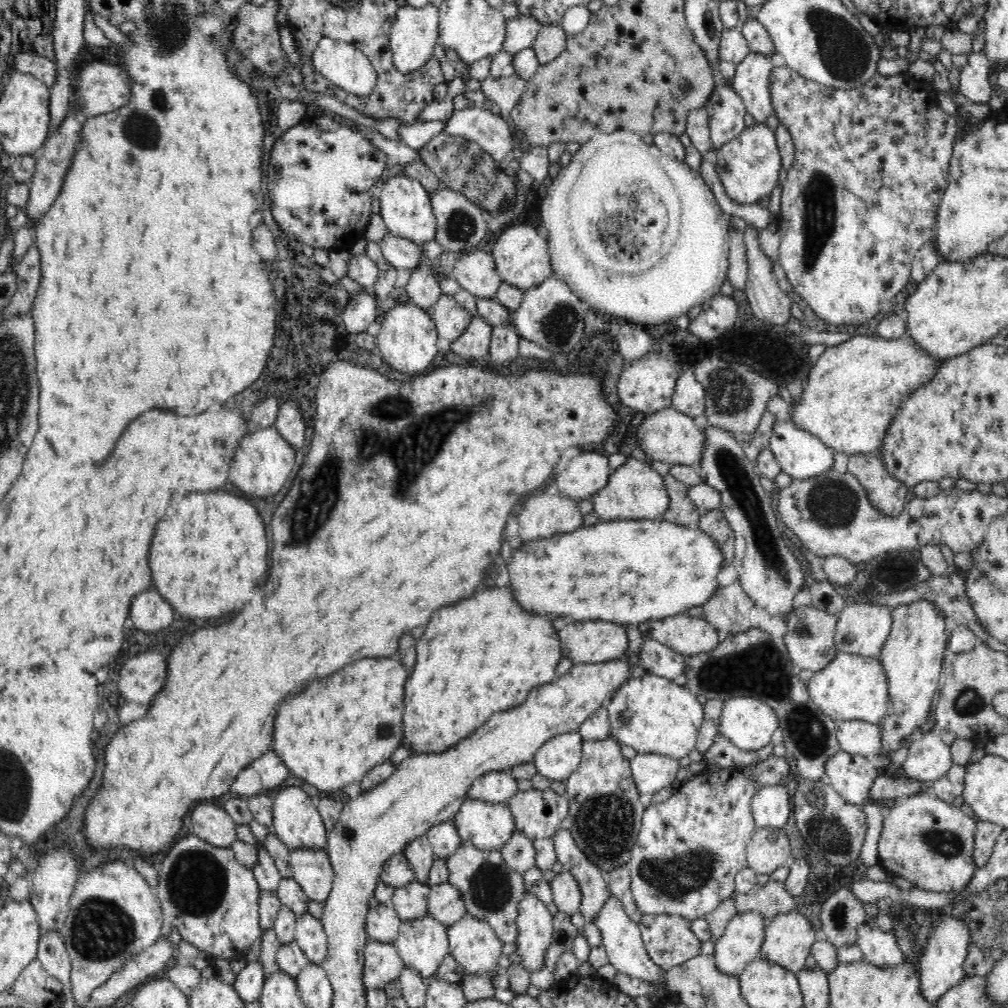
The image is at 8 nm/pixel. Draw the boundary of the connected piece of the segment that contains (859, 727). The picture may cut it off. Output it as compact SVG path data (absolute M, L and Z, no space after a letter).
M863 720L837 721L836 738L842 751L872 758L881 752L877 724Z

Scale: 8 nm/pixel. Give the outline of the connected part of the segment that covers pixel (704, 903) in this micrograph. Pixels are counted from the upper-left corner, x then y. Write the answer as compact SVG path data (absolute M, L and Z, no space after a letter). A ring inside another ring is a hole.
M754 762L754 764L746 764L746 766L730 766L730 768L720 768L720 771L708 770L708 786L710 786L710 788L704 788L704 794L700 794L700 796L688 796L688 798L682 798L682 804L688 804L686 808L678 804L678 794L673 794L665 801L655 805L648 804L645 807L640 832L636 840L636 845L633 848L632 856L630 856L630 860L624 864L630 872L630 891L632 892L632 897L640 912L650 915L678 915L682 918L693 921L695 918L704 918L705 914L712 912L722 901L726 900L726 898L733 897L736 894L735 877L738 872L747 867L747 843L753 832L757 829L756 823L754 823L754 818L752 817L750 800L752 800L758 786L758 783L755 780L752 780L753 777L751 776L751 771L759 763L760 762Z

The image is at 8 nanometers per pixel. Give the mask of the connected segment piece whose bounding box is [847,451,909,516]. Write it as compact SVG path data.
M880 452L849 455L847 472L858 479L871 506L884 516L898 516L906 508L909 487L886 471Z

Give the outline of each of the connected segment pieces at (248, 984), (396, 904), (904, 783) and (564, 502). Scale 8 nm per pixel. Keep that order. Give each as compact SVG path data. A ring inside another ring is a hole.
M258 961L242 962L237 966L233 987L239 997L246 1002L259 1000L266 980L262 963Z
M415 881L396 888L389 903L395 908L400 920L414 920L429 914L427 909L429 893L428 885Z
M878 775L869 786L867 801L901 799L922 791L922 782L906 776L888 777Z
M552 487L528 496L516 520L524 542L566 534L583 526L577 501Z

